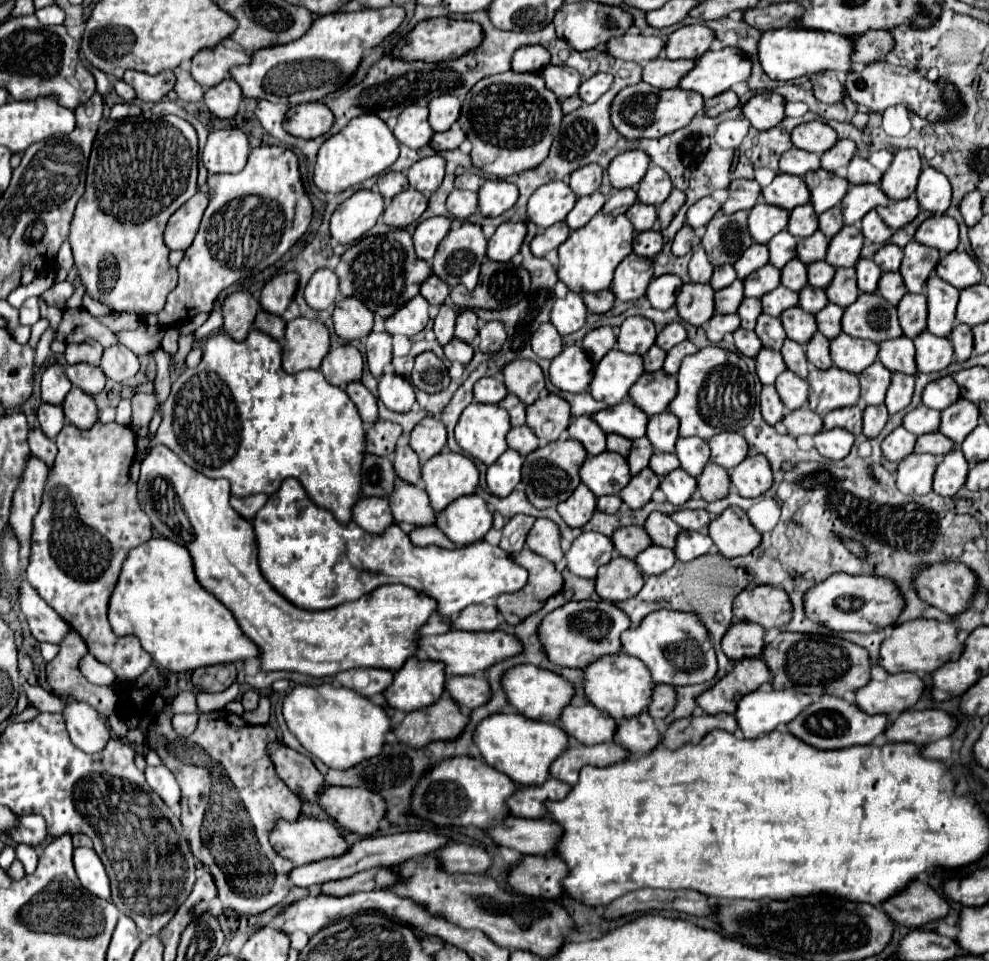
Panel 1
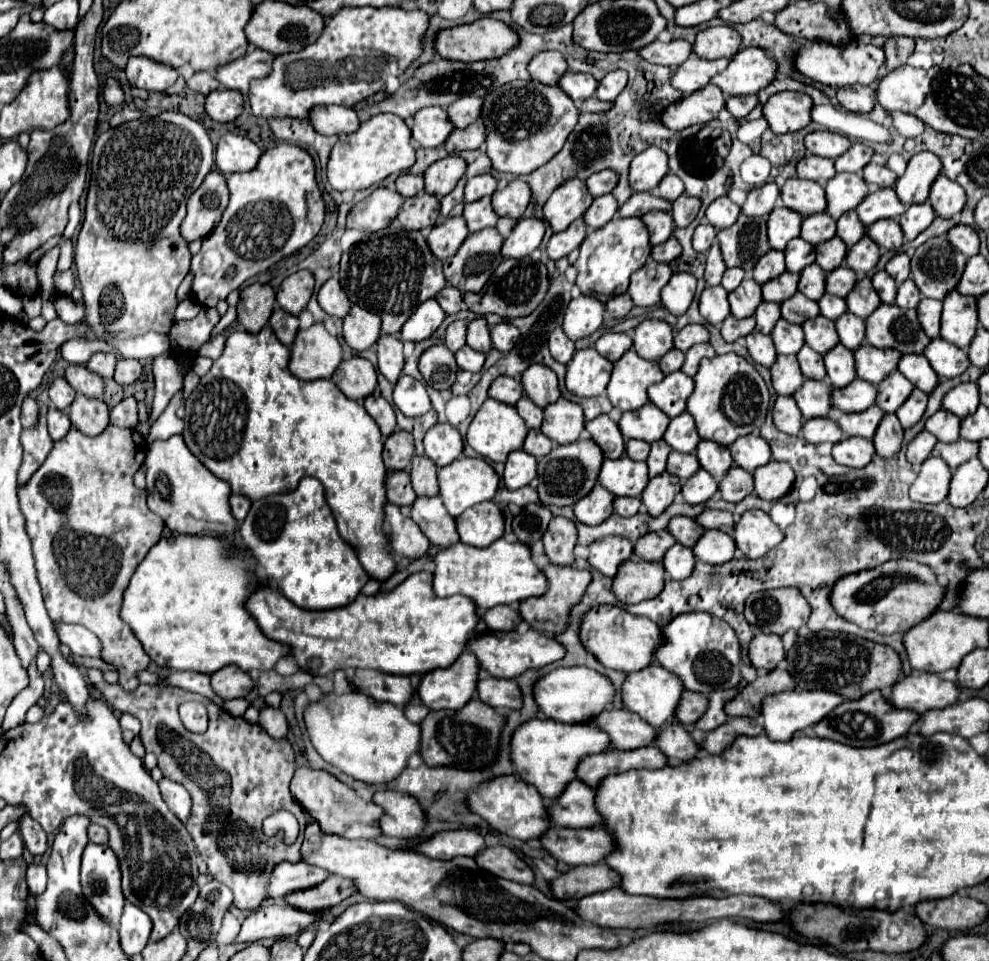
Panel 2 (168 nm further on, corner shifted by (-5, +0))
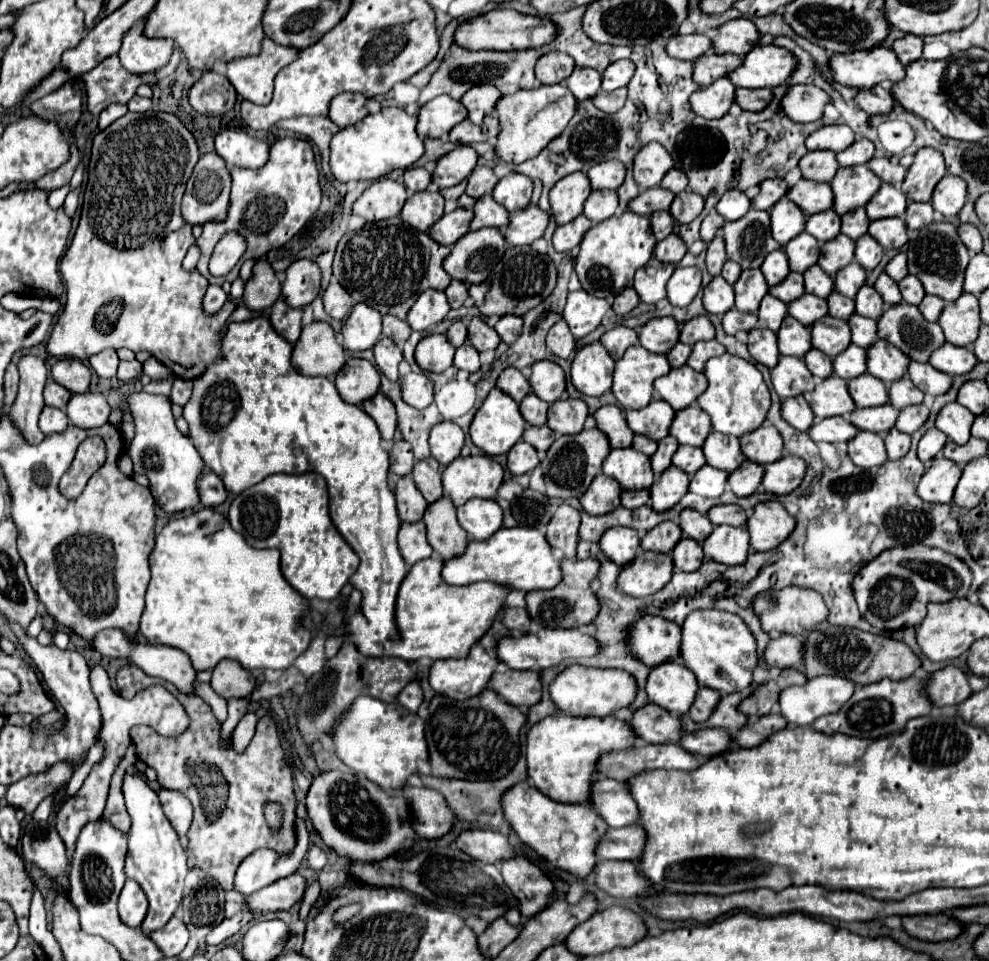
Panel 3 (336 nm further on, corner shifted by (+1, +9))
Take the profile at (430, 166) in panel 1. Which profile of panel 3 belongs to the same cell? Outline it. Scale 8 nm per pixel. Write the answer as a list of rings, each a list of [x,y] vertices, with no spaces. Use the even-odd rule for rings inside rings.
[[[457,146],[453,152],[445,154],[445,158],[435,164],[433,182],[439,188],[451,188],[459,184],[473,172],[473,168],[477,166],[477,158],[479,156],[471,146]]]

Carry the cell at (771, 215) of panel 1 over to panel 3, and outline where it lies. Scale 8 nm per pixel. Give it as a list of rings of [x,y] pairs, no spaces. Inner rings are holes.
[[[787,198],[779,200],[771,210],[771,232],[773,238],[783,246],[805,230],[805,222],[807,216],[803,216],[801,208]]]

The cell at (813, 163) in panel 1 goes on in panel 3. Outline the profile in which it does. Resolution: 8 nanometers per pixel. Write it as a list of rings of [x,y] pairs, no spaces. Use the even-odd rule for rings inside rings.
[[[807,152],[799,168],[803,172],[803,178],[815,180],[815,182],[831,182],[835,172],[839,170],[839,162],[833,152]]]

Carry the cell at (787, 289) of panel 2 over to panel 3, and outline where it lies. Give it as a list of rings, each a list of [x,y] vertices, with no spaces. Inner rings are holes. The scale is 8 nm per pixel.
[[[791,272],[785,280],[785,284],[777,284],[777,288],[769,288],[769,294],[777,296],[779,300],[783,300],[785,304],[791,304],[793,300],[797,300],[799,296],[805,294],[805,284],[803,284],[803,274]]]

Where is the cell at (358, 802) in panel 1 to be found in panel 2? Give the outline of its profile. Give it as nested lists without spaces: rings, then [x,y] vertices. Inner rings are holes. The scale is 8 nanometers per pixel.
[[[377,791],[373,803],[383,809],[379,829],[383,835],[413,839],[425,827],[425,813],[411,795],[399,791]]]

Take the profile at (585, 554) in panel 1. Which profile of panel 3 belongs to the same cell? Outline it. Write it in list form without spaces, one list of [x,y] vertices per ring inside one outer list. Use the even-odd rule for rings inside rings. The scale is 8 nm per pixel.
[[[623,526],[609,528],[609,532],[605,532],[605,536],[599,542],[605,556],[613,558],[617,564],[629,564],[635,558],[639,544],[641,544],[639,532]]]

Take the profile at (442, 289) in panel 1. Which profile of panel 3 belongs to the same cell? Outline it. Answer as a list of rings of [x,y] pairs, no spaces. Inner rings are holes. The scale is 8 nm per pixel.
[[[453,280],[453,282],[449,284],[449,288],[445,290],[445,294],[447,294],[447,300],[449,300],[451,308],[461,308],[461,306],[465,304],[467,296],[469,296],[467,284],[461,282],[461,280]]]

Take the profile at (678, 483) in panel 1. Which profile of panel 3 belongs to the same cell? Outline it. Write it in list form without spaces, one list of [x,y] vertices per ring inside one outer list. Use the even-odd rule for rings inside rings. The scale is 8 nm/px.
[[[705,466],[701,468],[691,484],[689,484],[689,492],[693,494],[701,494],[701,496],[711,496],[711,498],[719,498],[725,492],[725,484],[727,484],[729,474],[723,470],[717,470],[713,466]]]

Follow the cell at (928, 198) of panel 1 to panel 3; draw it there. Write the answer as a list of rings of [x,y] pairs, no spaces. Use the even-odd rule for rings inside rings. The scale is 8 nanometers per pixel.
[[[943,176],[933,192],[933,208],[943,216],[957,216],[967,200],[967,184],[957,176]]]

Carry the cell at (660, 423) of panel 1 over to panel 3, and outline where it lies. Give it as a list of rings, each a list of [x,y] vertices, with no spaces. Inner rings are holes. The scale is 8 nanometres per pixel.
[[[691,404],[689,408],[677,412],[671,424],[671,436],[675,436],[679,444],[689,444],[689,446],[703,446],[711,430],[713,428],[711,428],[709,416],[697,404]]]

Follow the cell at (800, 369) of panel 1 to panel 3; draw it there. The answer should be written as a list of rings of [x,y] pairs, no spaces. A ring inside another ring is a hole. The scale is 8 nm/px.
[[[811,348],[809,356],[805,356],[805,364],[811,370],[811,374],[817,376],[817,378],[821,378],[821,380],[825,380],[825,378],[829,378],[833,374],[833,362],[831,362],[831,358],[825,356],[823,352],[815,350],[815,348]]]

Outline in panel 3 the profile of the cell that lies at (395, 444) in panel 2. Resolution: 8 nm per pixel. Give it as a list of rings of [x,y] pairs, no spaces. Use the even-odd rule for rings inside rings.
[[[393,440],[391,448],[389,448],[389,458],[391,458],[391,472],[395,476],[409,476],[413,470],[413,450],[409,448],[409,442],[405,440]]]

